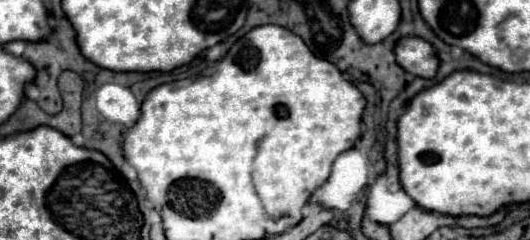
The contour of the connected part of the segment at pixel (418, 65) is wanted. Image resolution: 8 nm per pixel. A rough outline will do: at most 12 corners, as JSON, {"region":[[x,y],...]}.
{"region":[[400,37],[396,63],[430,79],[438,69],[434,47],[420,37]]}

